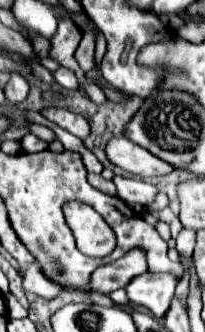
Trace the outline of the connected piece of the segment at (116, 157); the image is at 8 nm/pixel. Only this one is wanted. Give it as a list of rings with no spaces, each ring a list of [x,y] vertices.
[[[124,136],[112,138],[108,142],[108,146],[106,146],[106,158],[114,166],[130,172],[132,176],[140,176],[140,178],[164,176],[164,174],[170,174],[174,170],[170,164],[166,164],[160,158],[152,156],[142,146],[130,142]]]

